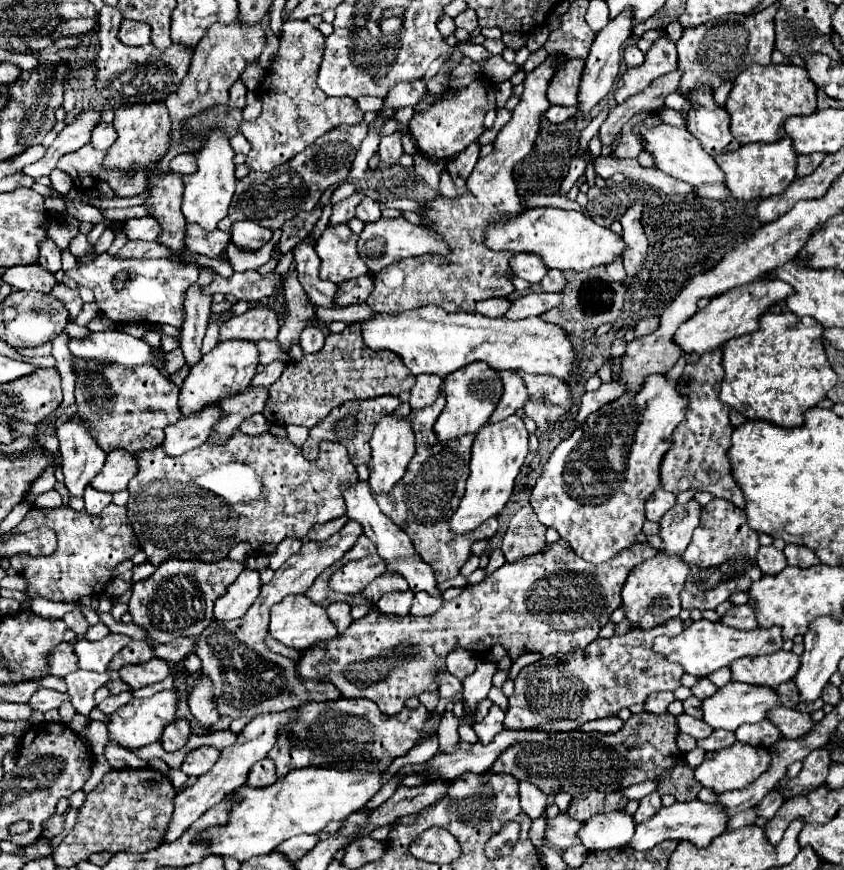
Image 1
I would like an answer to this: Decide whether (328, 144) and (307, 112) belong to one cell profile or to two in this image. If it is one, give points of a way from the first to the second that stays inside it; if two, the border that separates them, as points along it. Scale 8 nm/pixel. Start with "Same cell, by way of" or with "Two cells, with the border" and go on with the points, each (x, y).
Two cells, with the border (291, 160), (295, 155), (304, 151), (309, 145), (312, 145), (319, 137), (325, 135), (325, 133), (330, 133), (341, 125), (358, 125), (361, 122)

